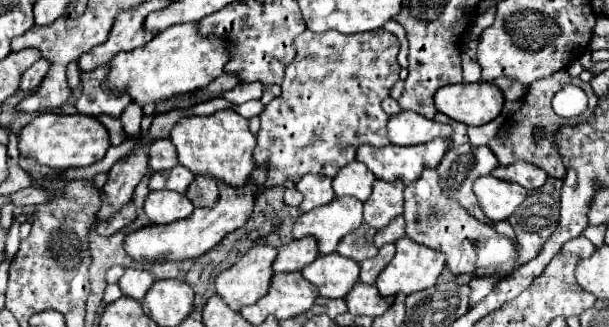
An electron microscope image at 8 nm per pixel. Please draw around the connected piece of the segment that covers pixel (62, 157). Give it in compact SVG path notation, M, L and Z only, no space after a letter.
M40 113L18 133L20 155L38 161L40 165L54 169L70 169L70 167L88 167L100 161L108 147L110 135L108 129L96 119L88 115L64 115L64 113Z

